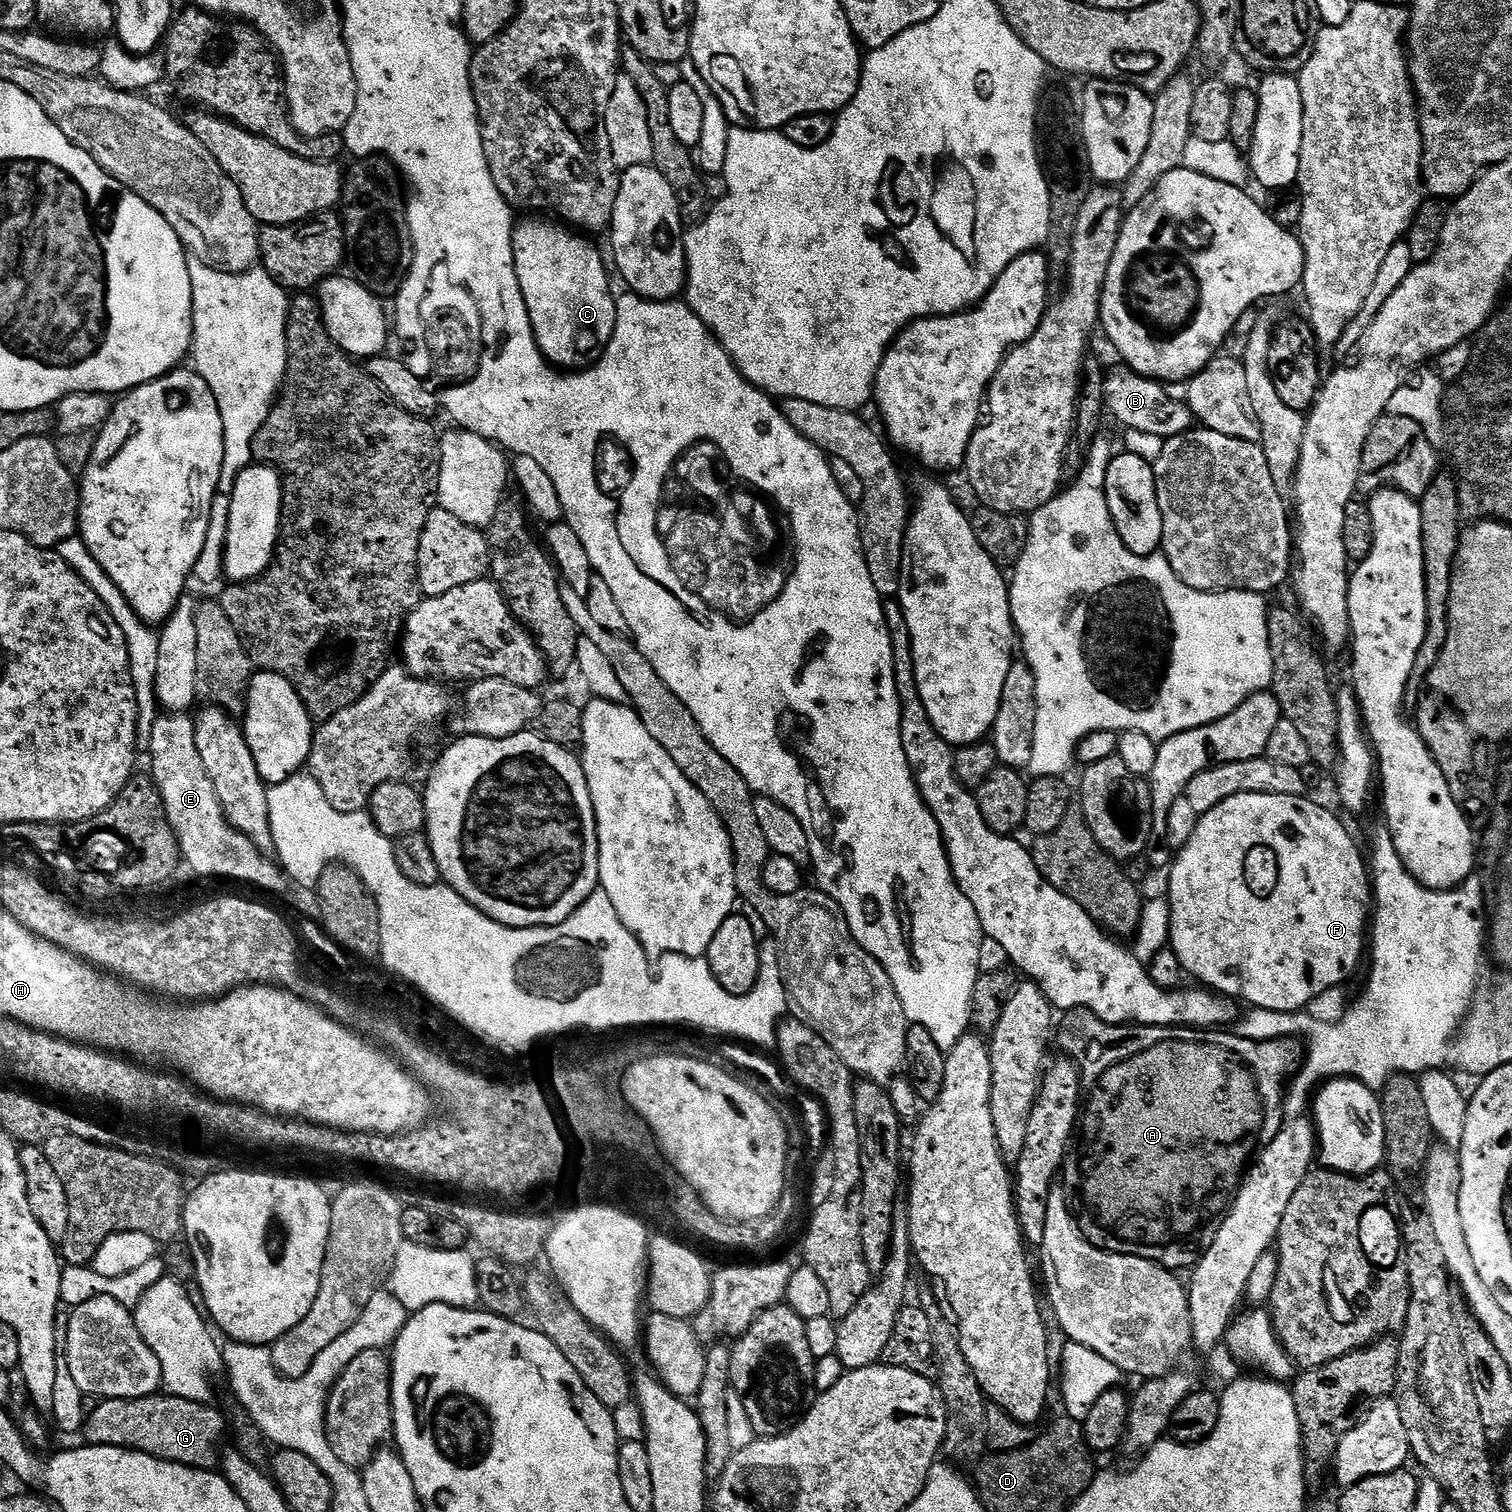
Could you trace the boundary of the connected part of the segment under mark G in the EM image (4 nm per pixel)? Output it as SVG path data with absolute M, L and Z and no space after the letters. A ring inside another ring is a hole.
M167 1394L143 1396L133 1400L100 1400L97 1408L87 1413L82 1436L89 1445L109 1444L115 1448L131 1448L133 1452L145 1452L166 1462L185 1464L191 1468L212 1470L221 1463L222 1449L226 1444L226 1416L211 1403L199 1404L186 1398Z

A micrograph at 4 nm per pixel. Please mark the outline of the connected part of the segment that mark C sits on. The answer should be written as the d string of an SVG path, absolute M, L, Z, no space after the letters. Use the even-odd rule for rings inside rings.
M548 218L515 221L512 229L514 267L518 286L530 314L536 344L549 364L560 370L583 370L596 363L610 342L616 325L616 300L612 296L610 278L602 266L600 249L595 243L583 240L583 235L569 230L563 223Z

